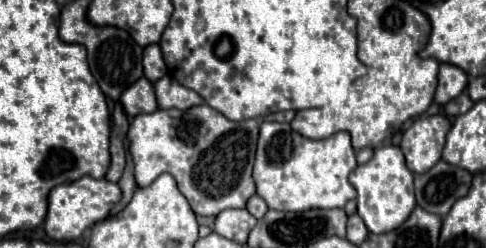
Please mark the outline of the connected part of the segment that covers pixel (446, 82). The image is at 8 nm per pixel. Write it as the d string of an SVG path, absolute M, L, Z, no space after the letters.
M440 64L438 72L438 88L434 94L434 100L438 104L446 104L448 100L456 98L460 92L464 92L468 84L468 76L462 68L452 66L452 64Z

